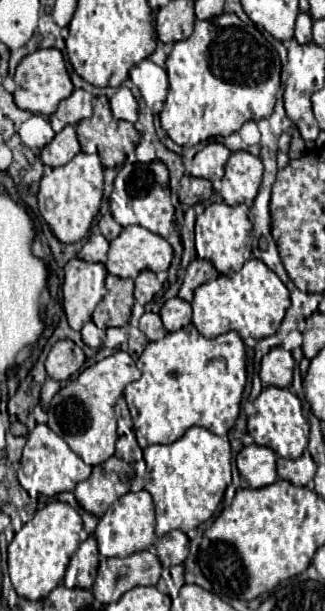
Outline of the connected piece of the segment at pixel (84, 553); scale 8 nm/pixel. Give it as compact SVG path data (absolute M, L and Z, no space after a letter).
M90 535L86 541L80 543L78 551L72 555L64 575L64 585L92 589L98 565L99 551L96 547L96 539L94 539L94 535Z

